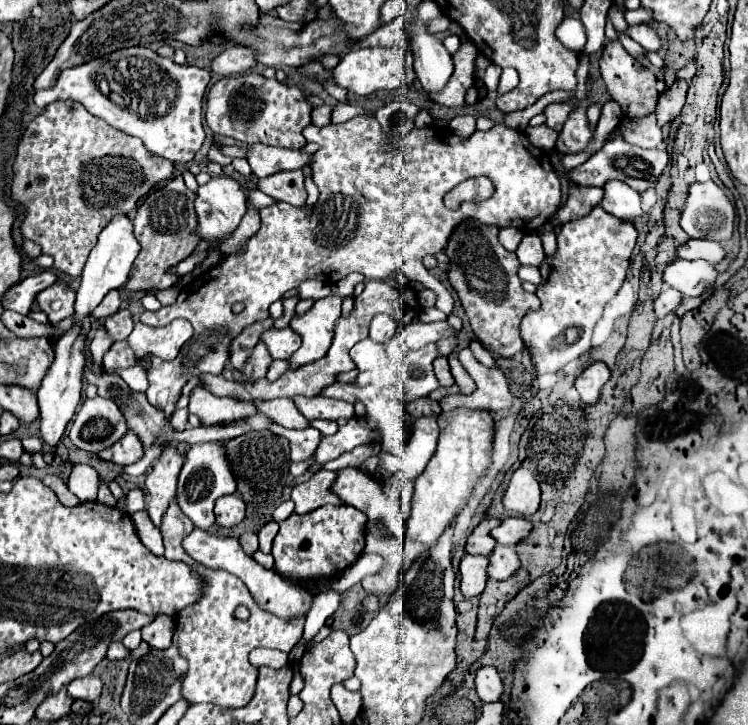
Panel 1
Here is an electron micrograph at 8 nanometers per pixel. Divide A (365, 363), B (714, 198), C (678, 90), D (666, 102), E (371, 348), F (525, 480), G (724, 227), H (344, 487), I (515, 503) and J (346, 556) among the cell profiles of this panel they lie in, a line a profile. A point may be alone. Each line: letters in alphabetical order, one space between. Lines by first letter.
A E
B G
C D
F I
H
J

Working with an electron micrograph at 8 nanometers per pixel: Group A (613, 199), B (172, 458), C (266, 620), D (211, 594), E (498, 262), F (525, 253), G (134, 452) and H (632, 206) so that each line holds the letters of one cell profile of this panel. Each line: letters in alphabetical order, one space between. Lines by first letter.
A H
B
C D
E
F
G

